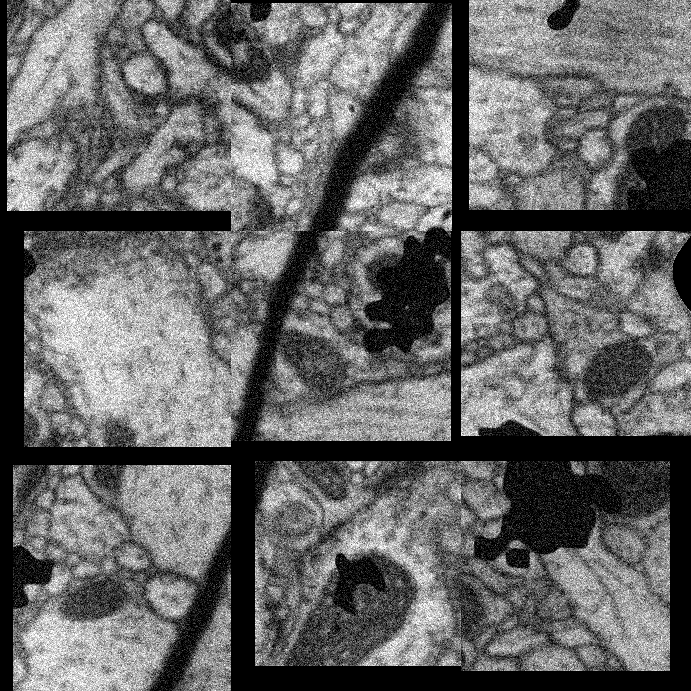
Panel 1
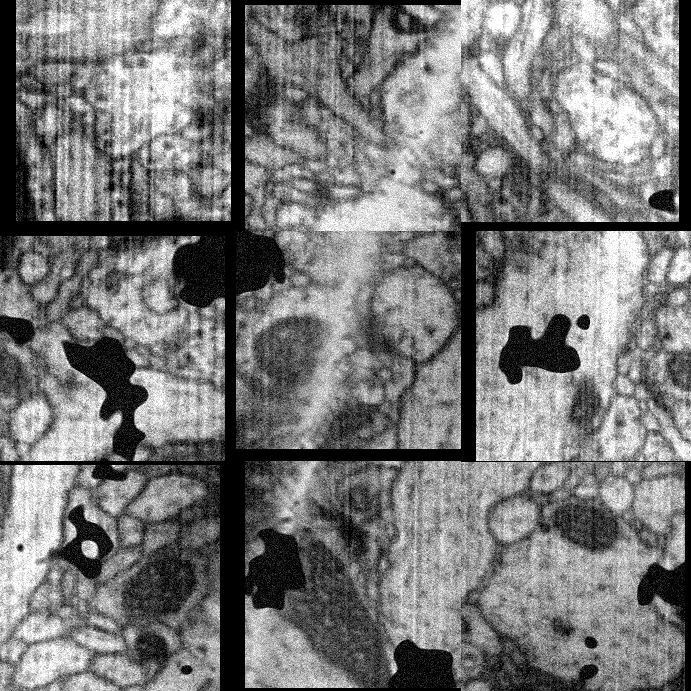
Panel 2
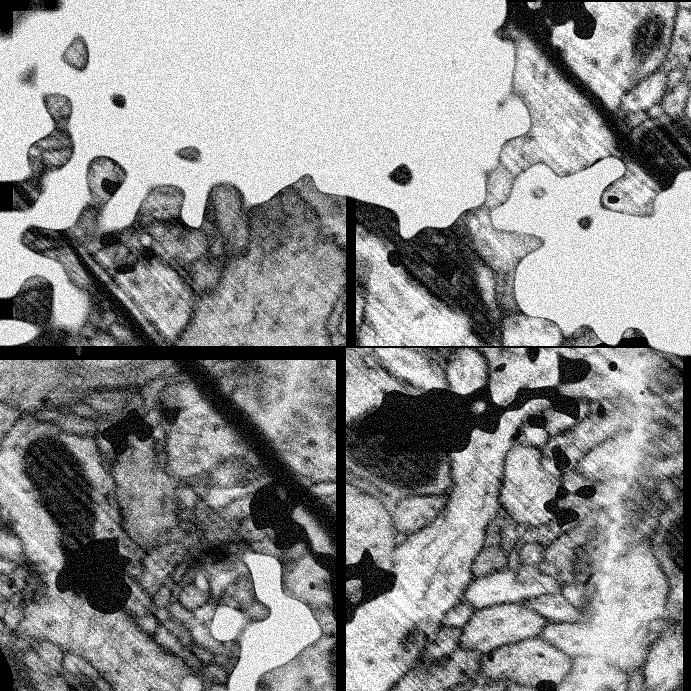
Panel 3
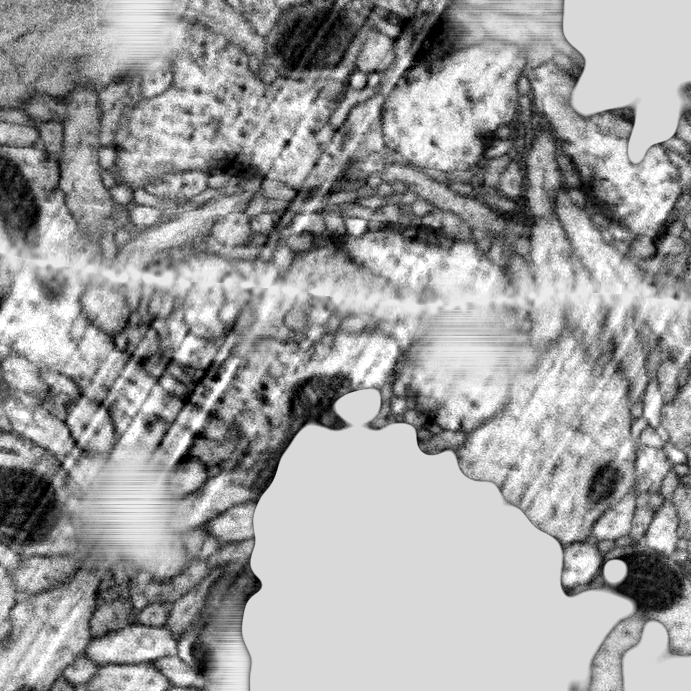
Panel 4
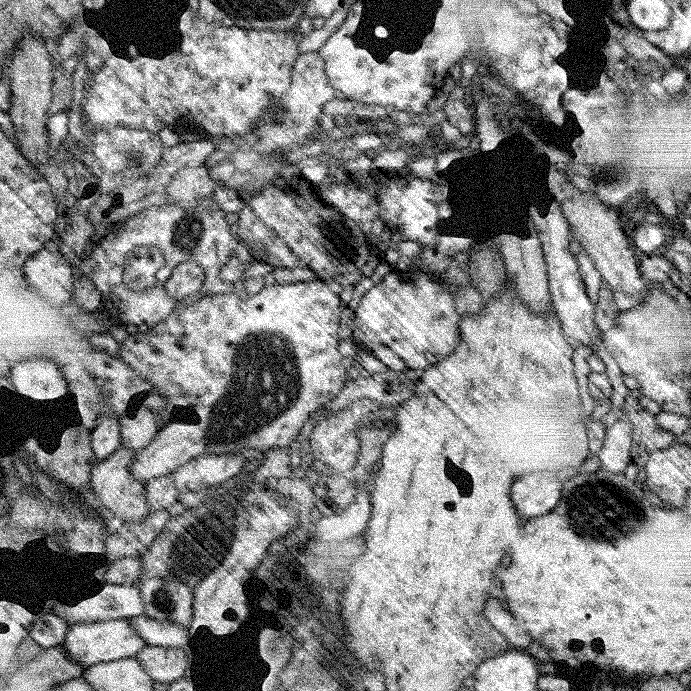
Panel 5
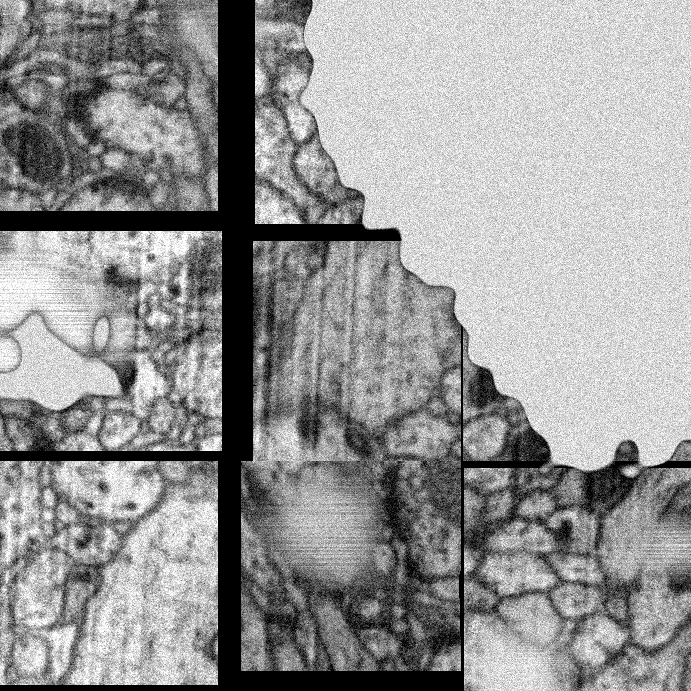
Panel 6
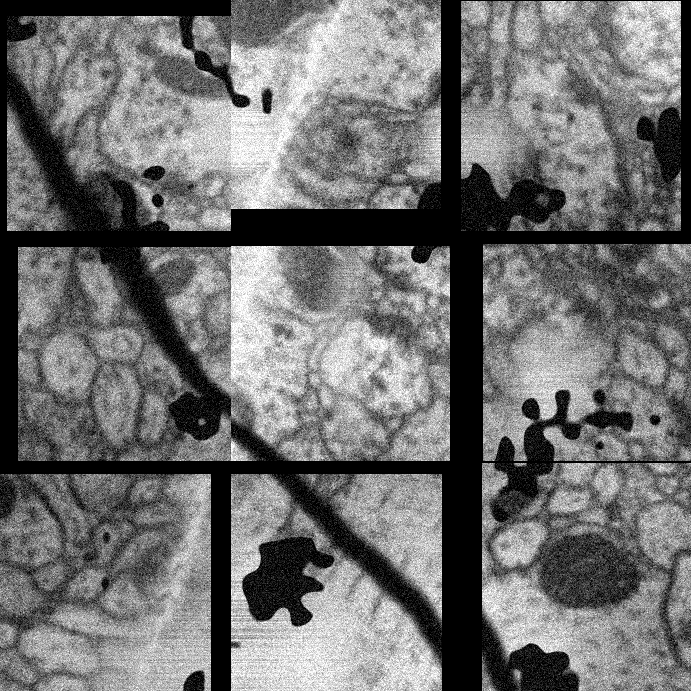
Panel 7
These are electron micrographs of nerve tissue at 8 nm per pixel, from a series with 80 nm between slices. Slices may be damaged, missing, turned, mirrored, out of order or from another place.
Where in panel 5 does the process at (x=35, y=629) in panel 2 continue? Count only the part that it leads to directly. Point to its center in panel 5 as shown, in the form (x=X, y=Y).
(x=103, y=602)

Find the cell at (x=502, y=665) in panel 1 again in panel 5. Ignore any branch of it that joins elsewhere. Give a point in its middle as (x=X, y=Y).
(x=168, y=665)

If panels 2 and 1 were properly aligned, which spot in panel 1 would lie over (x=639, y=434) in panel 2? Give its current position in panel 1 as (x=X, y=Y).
(x=54, y=513)

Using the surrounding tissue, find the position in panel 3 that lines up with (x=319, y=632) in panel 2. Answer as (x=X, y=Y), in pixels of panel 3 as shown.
(x=410, y=247)

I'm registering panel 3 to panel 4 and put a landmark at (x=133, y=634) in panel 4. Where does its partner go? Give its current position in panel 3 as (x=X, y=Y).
(x=517, y=572)

